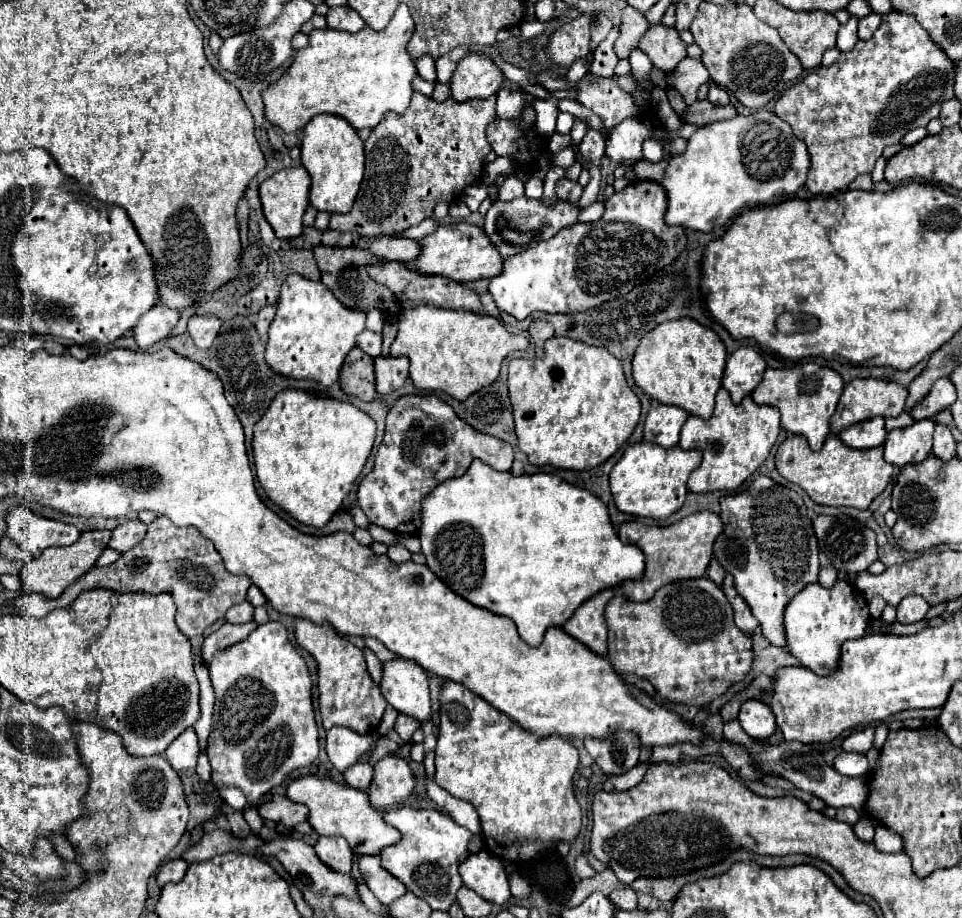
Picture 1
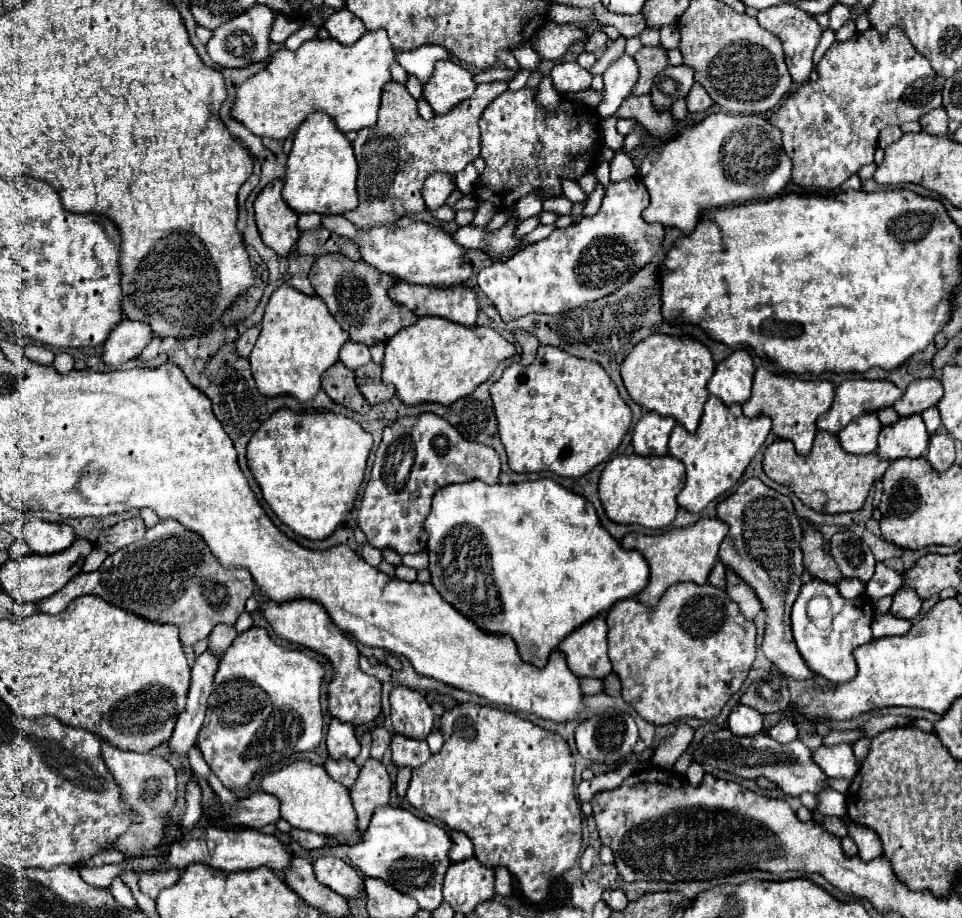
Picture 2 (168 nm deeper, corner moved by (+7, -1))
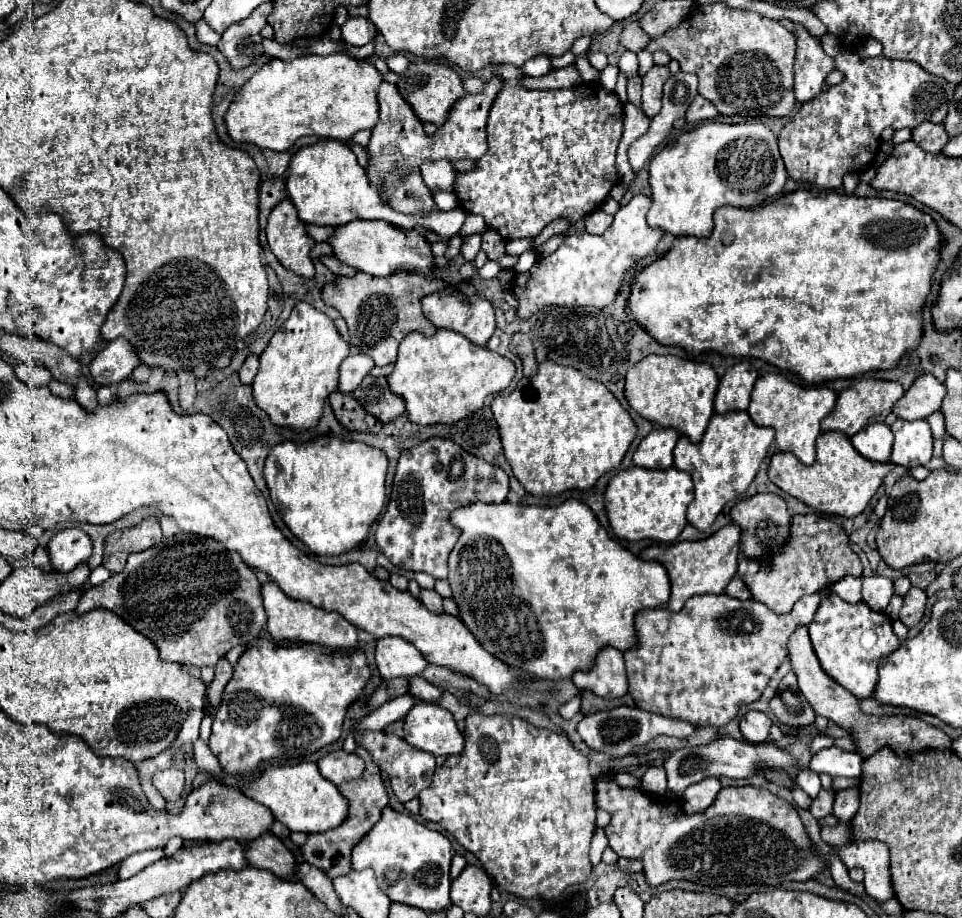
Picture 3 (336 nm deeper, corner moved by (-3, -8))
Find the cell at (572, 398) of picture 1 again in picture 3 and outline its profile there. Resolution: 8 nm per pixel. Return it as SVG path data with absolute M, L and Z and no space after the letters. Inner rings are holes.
M552 361L540 363L534 377L520 379L510 395L498 395L492 401L492 413L498 421L504 455L514 477L528 493L538 497L558 495L568 489L590 489L604 473L622 463L630 443L636 437L636 425L630 413L610 393L610 389L606 389L606 385L578 373L578 369L554 365Z

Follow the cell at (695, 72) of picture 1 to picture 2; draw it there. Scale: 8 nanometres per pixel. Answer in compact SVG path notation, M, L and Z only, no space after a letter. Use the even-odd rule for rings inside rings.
M666 66L656 78L650 90L652 106L662 112L668 110L676 100L686 98L694 84L694 70L688 66Z

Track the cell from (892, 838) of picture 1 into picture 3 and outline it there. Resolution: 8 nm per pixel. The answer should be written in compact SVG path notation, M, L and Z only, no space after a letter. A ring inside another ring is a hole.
M854 841L838 849L840 859L848 869L864 869L866 893L878 901L894 897L890 881L890 853L882 841Z

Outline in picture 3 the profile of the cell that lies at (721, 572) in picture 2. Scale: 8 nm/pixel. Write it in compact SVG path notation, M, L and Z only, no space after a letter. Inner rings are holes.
M738 575L732 577L732 581L728 583L728 587L726 587L724 593L730 595L730 597L736 597L736 599L750 599L750 591L746 589L744 581Z

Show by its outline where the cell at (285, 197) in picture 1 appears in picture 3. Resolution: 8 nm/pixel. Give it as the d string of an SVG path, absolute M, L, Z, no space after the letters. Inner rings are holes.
M282 199L270 211L266 237L272 253L286 269L308 279L314 277L314 265L308 255L314 239L306 233L306 223L300 221L294 205L288 199Z

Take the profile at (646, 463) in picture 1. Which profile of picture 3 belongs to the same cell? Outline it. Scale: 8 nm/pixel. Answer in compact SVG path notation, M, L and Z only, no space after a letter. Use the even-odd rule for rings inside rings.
M630 467L618 471L604 493L604 505L608 511L610 527L618 539L640 541L654 539L672 543L678 539L682 529L686 527L686 507L692 503L694 485L690 473L682 473L680 469L644 469Z

